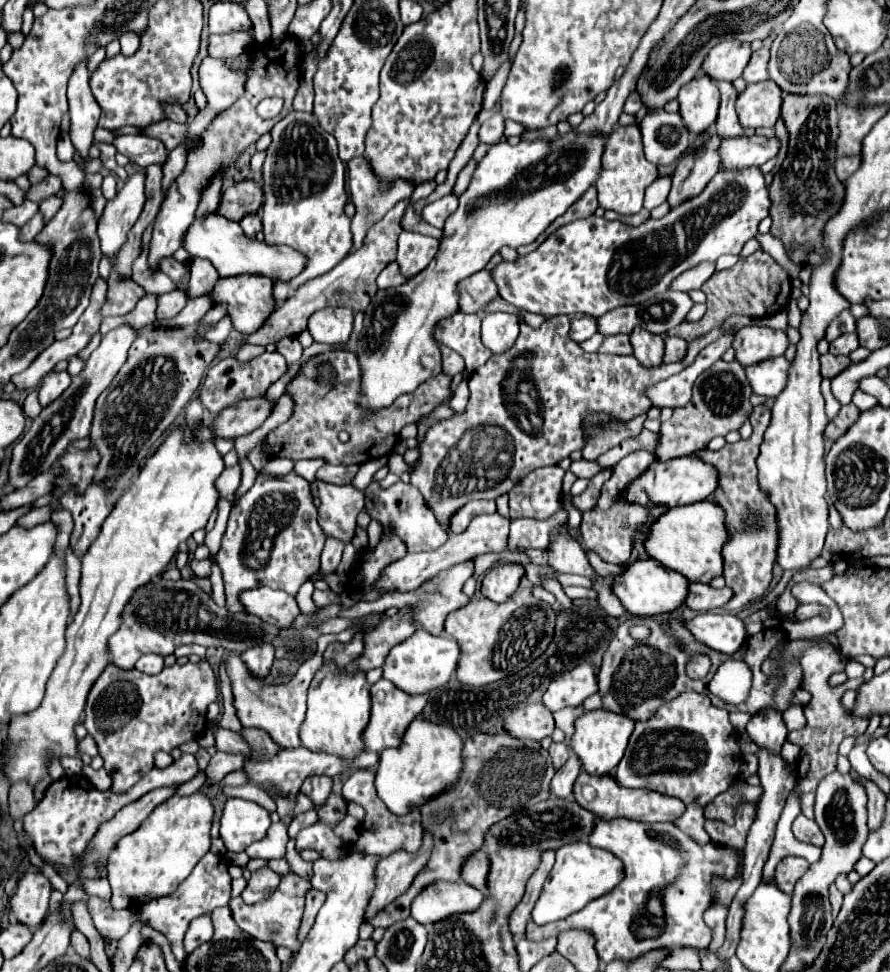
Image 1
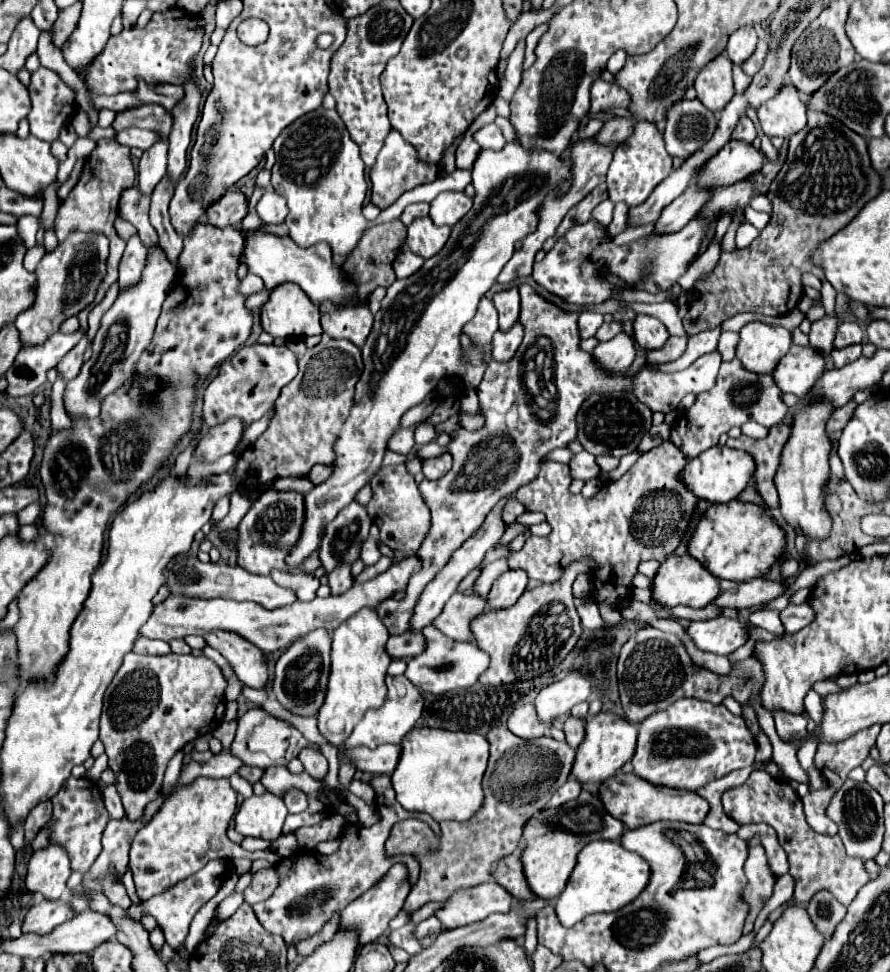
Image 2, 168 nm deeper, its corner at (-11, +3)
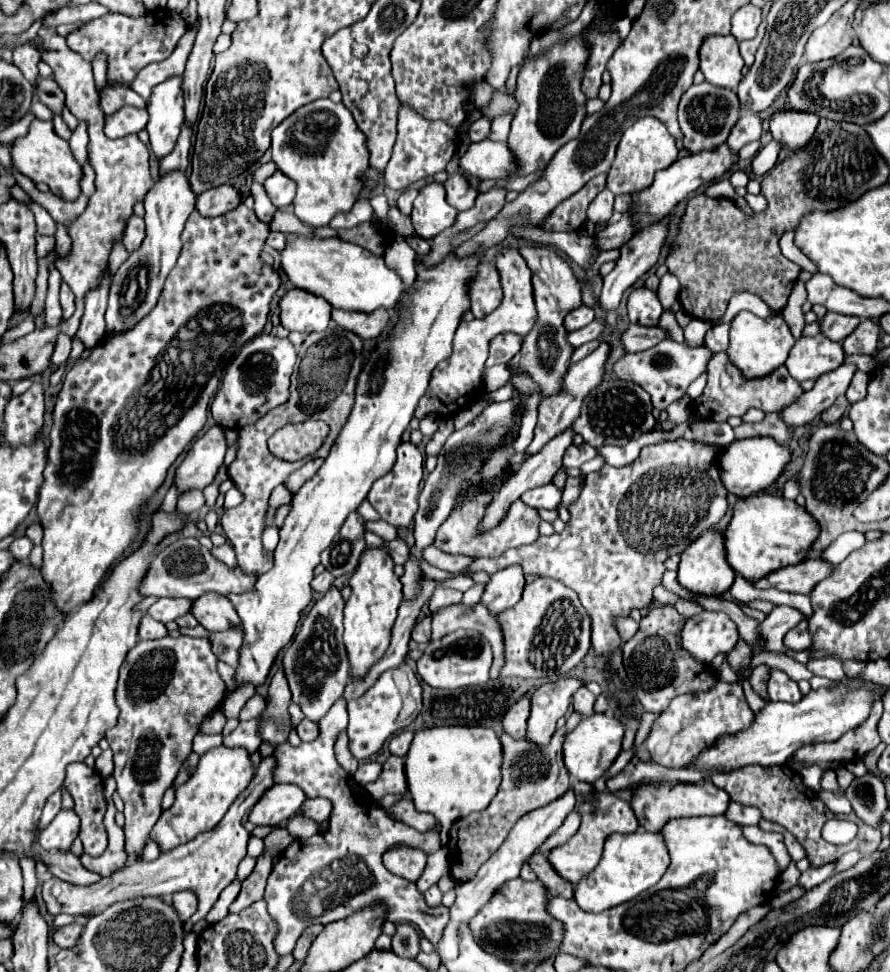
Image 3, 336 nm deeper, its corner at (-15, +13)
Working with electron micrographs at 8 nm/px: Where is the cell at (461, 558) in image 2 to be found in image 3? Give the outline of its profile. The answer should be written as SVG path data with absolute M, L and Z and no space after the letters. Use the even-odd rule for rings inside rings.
M567 428L565 432L561 432L559 436L555 436L553 440L549 440L549 442L541 448L539 454L535 454L533 458L529 458L529 460L511 476L511 480L507 480L507 482L499 488L499 492L495 494L495 500L491 502L491 508L487 508L487 512L485 512L483 528L495 528L495 524L499 522L499 518L505 516L507 508L509 508L523 492L535 488L535 486L543 486L543 484L547 484L547 482L553 480L553 476L555 476L557 470L561 468L561 458L563 458L563 454L565 454L565 450L573 444L573 436L575 436L573 428Z

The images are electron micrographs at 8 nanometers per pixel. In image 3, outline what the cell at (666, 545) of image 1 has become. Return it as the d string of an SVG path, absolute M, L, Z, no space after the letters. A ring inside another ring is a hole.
M755 494L735 504L733 518L725 530L727 560L737 574L755 582L783 566L803 562L813 542L819 538L819 532L815 518L797 502L775 494Z

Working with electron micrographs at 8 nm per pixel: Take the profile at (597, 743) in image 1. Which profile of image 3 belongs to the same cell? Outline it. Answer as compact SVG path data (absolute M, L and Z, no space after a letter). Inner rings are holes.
M593 714L579 722L579 726L565 736L563 742L563 760L569 770L569 774L577 780L593 784L597 778L607 772L607 768L615 762L615 758L621 752L621 740L623 740L623 726L615 718L607 718L605 714Z

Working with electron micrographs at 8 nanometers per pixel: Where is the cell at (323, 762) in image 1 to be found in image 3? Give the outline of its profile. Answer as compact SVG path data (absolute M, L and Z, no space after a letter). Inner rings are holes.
M403 730L403 732L395 734L395 736L389 740L389 752L395 754L395 756L403 756L403 758L405 758L407 752L409 752L411 742L413 742L413 732Z

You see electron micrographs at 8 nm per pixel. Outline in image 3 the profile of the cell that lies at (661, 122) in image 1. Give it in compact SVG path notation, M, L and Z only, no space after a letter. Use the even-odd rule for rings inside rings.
M709 82L693 84L679 102L679 124L685 134L685 138L683 138L685 150L695 154L695 152L703 152L703 150L715 150L717 146L725 144L731 128L739 120L739 114L741 114L741 104L739 104L735 90L719 88Z

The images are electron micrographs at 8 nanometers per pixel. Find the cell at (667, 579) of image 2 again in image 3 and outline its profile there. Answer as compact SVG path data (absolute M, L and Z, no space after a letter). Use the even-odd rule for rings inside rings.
M707 530L693 544L689 544L689 548L681 554L681 564L679 564L677 574L679 574L677 576L679 584L683 584L685 588L691 588L693 592L703 592L707 596L721 596L723 592L727 592L737 574L729 566L727 556L725 556L723 530Z

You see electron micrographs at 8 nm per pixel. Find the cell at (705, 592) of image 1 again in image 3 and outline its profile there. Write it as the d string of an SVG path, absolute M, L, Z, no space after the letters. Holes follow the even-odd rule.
M807 558L805 562L801 562L797 566L781 568L779 572L773 572L771 576L765 576L763 580L757 580L753 584L755 584L755 588L775 586L777 590L797 592L797 594L807 594L809 596L821 580L825 580L833 574L833 570L835 570L835 566L827 560Z

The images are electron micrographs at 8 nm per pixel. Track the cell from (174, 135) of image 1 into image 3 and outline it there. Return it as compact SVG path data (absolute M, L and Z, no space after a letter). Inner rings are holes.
M113 84L113 86L105 86L101 92L99 92L99 104L101 104L101 110L105 114L111 114L115 110L119 110L123 104L131 104L131 106L137 106L137 108L145 108L145 100L139 98L135 92L131 92L131 88L127 84Z

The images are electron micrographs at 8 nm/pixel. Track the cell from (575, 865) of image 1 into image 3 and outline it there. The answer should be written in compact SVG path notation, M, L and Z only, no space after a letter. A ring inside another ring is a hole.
M637 830L633 834L609 836L599 866L575 886L575 900L585 912L605 912L655 886L667 872L669 864L669 850L661 834Z

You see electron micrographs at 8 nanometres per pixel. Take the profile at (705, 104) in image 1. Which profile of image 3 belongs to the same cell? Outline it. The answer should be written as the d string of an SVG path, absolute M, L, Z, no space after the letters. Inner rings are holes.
M733 34L707 36L699 48L699 60L707 82L723 88L737 88L745 62Z

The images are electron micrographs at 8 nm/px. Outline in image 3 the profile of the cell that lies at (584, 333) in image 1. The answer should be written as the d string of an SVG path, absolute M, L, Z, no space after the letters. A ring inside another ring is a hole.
M581 304L571 314L565 316L563 326L567 328L567 332L571 332L571 330L579 330L579 328L587 326L591 320L595 320L595 310L589 308L589 306L585 306L585 304Z

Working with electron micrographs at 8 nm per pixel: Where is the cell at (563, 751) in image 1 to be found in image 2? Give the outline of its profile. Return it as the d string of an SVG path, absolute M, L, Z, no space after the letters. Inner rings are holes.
M569 716L565 726L563 726L563 732L565 732L565 742L571 748L577 748L583 742L583 738L585 738L585 722Z

